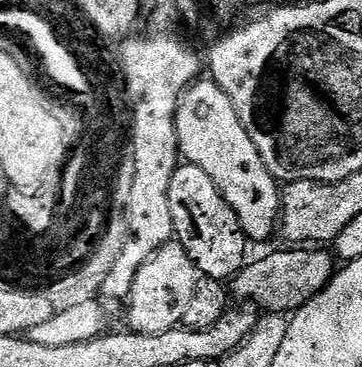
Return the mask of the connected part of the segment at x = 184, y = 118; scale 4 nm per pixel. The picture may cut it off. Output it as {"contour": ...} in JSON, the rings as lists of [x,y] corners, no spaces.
{"contour":[[[211,77],[198,78],[181,96],[177,107],[177,150],[180,158],[191,165],[199,165],[223,193],[227,205],[235,209],[239,225],[243,225],[246,240],[269,239],[279,227],[281,191],[278,180],[263,165],[263,157],[255,149],[255,141],[247,137],[231,97],[219,89]]]}

